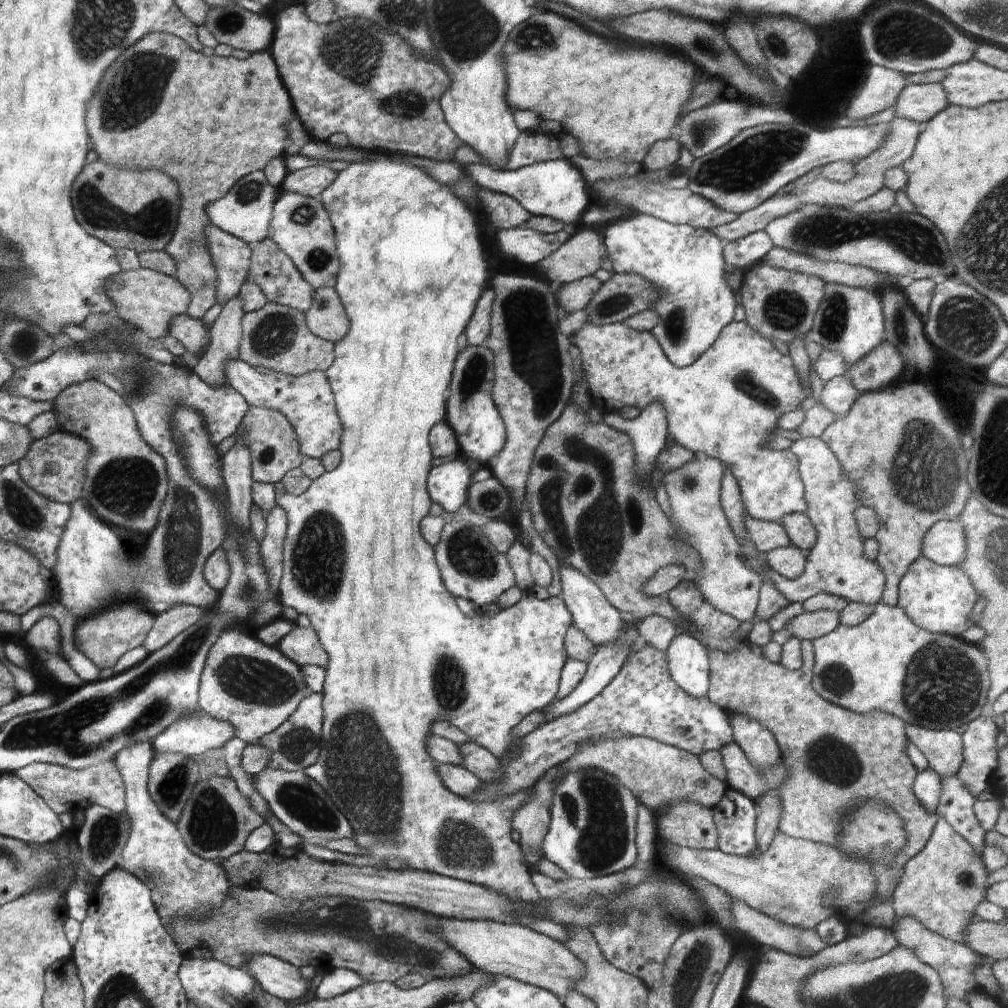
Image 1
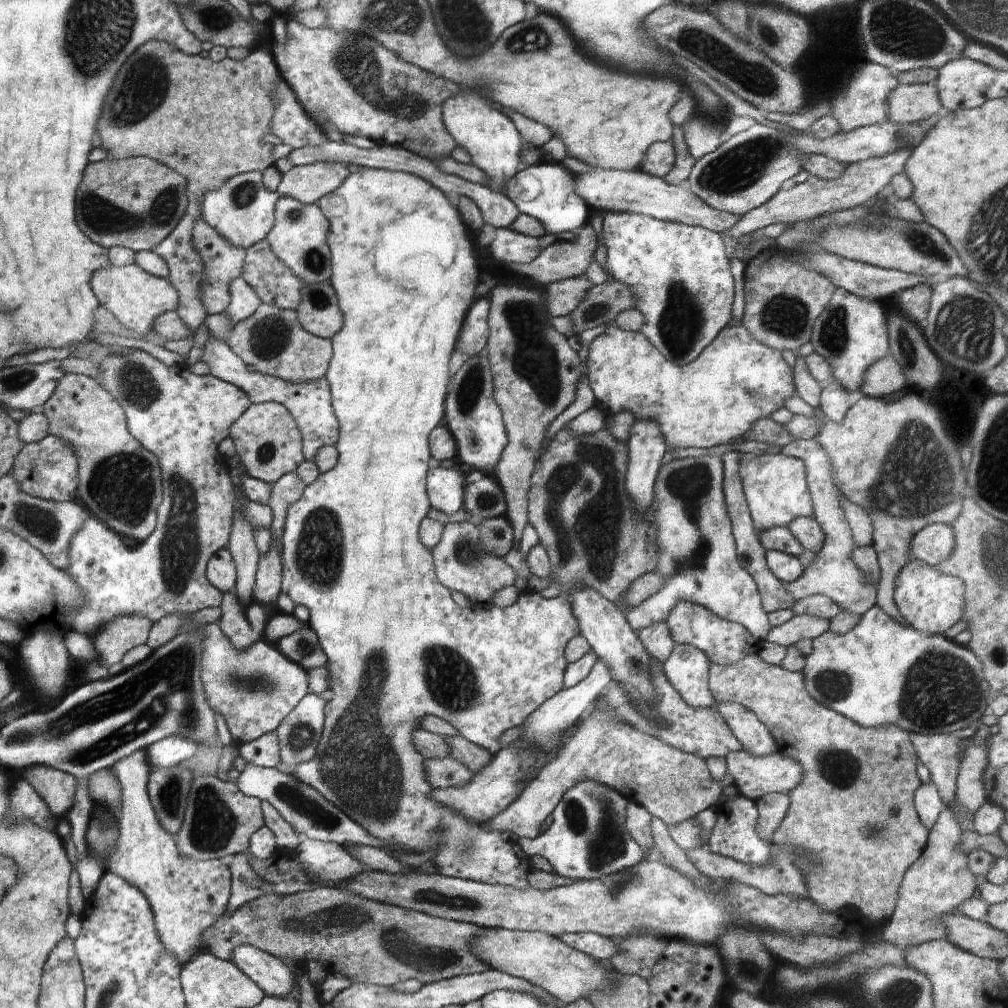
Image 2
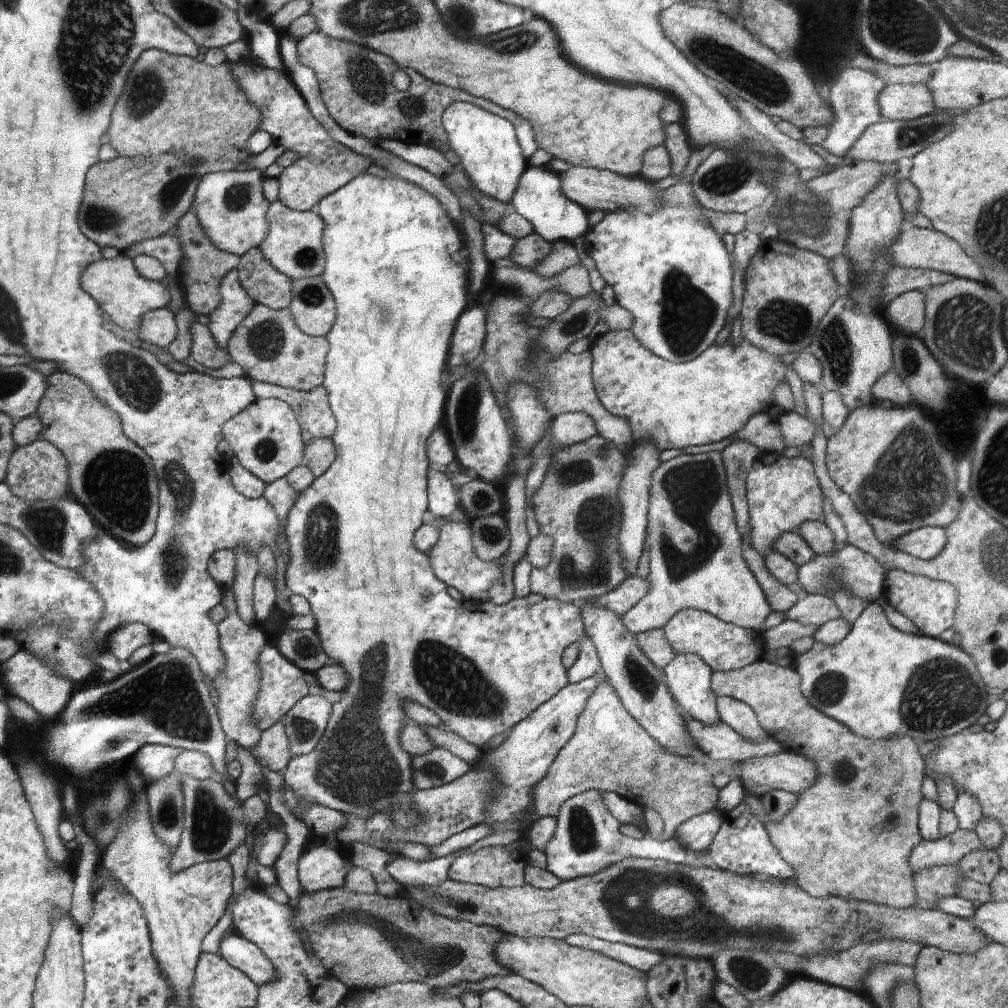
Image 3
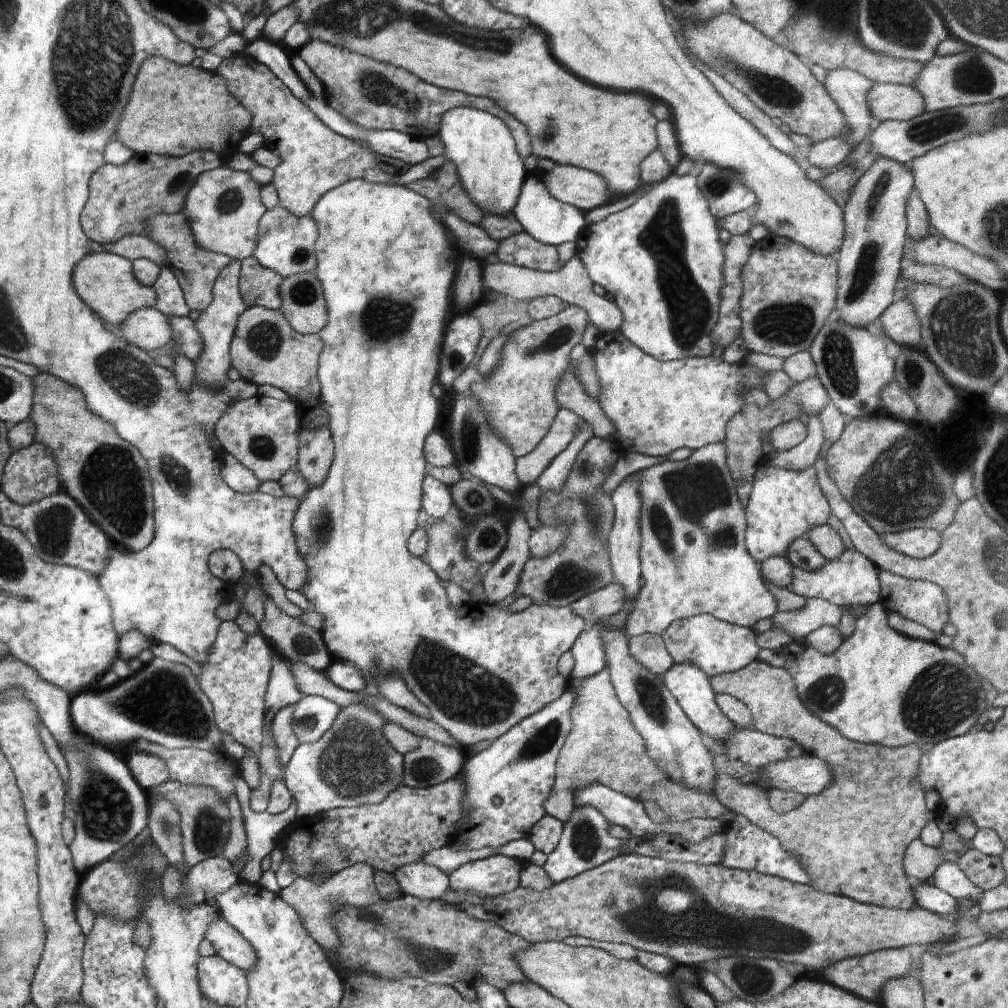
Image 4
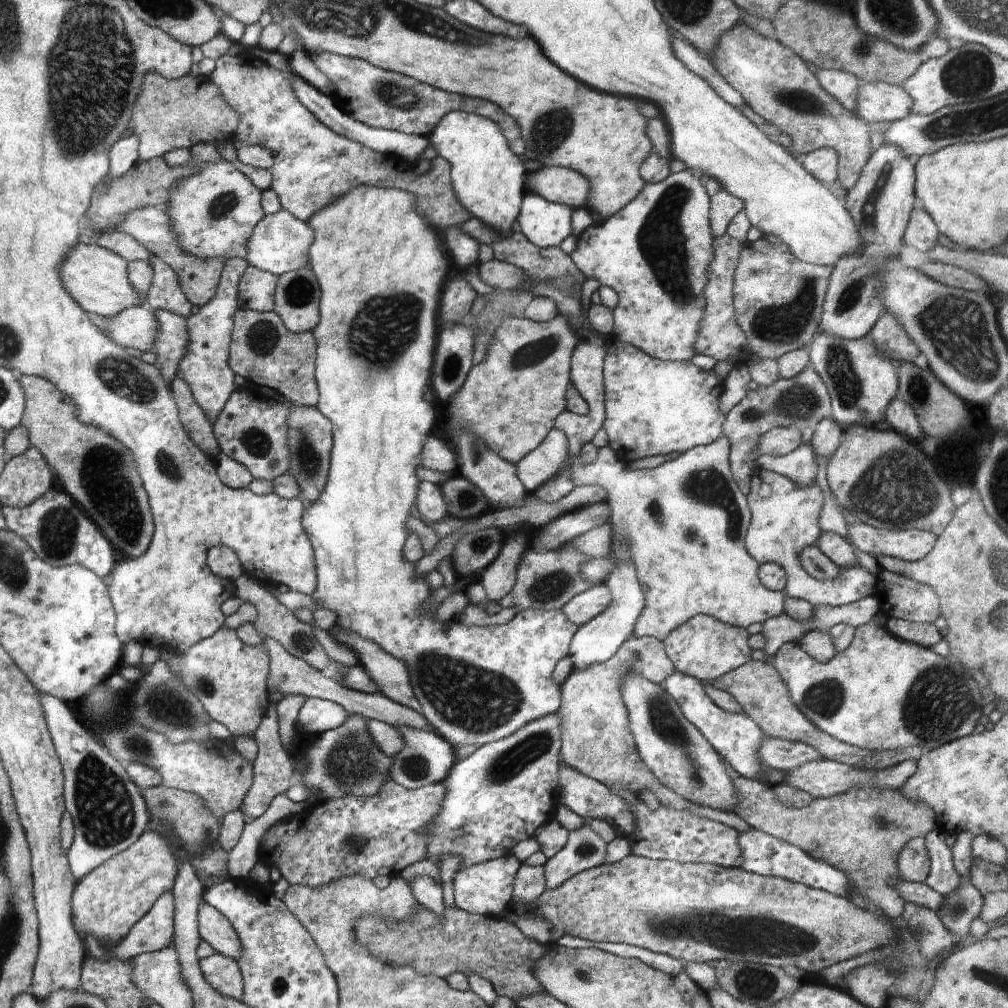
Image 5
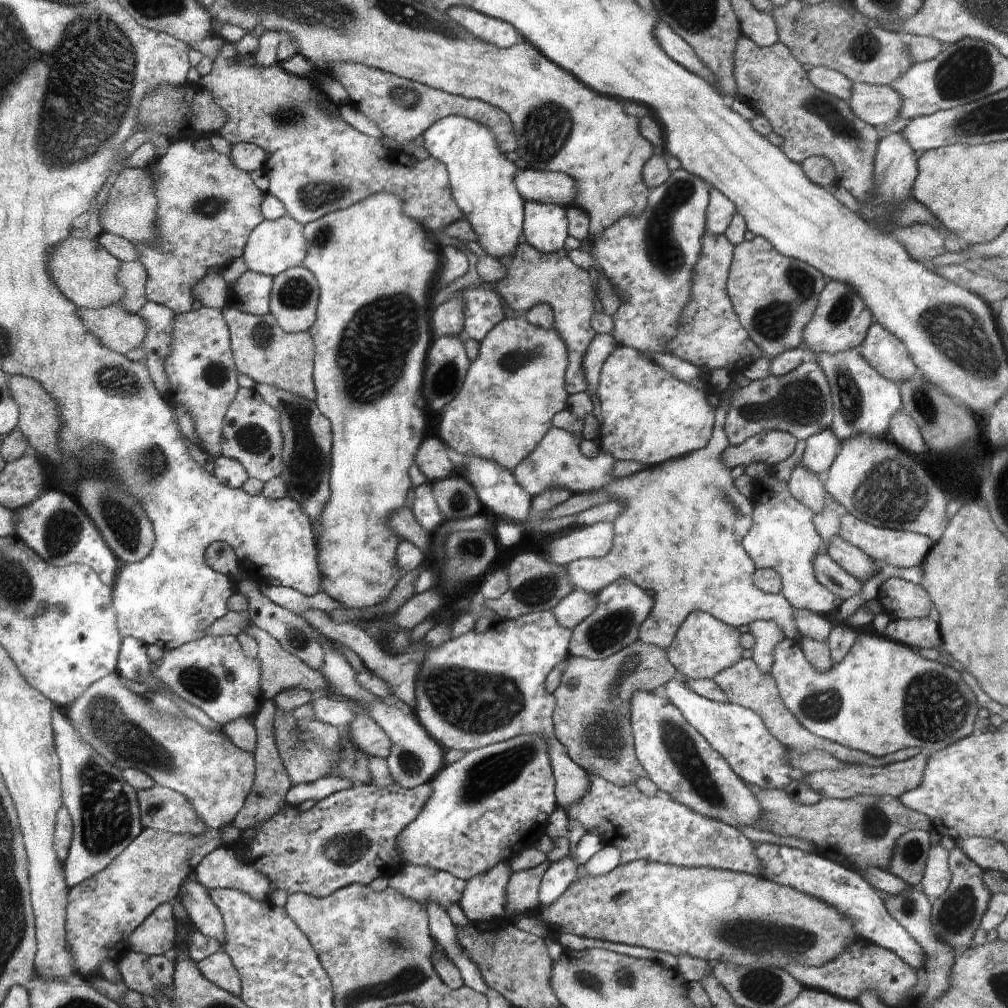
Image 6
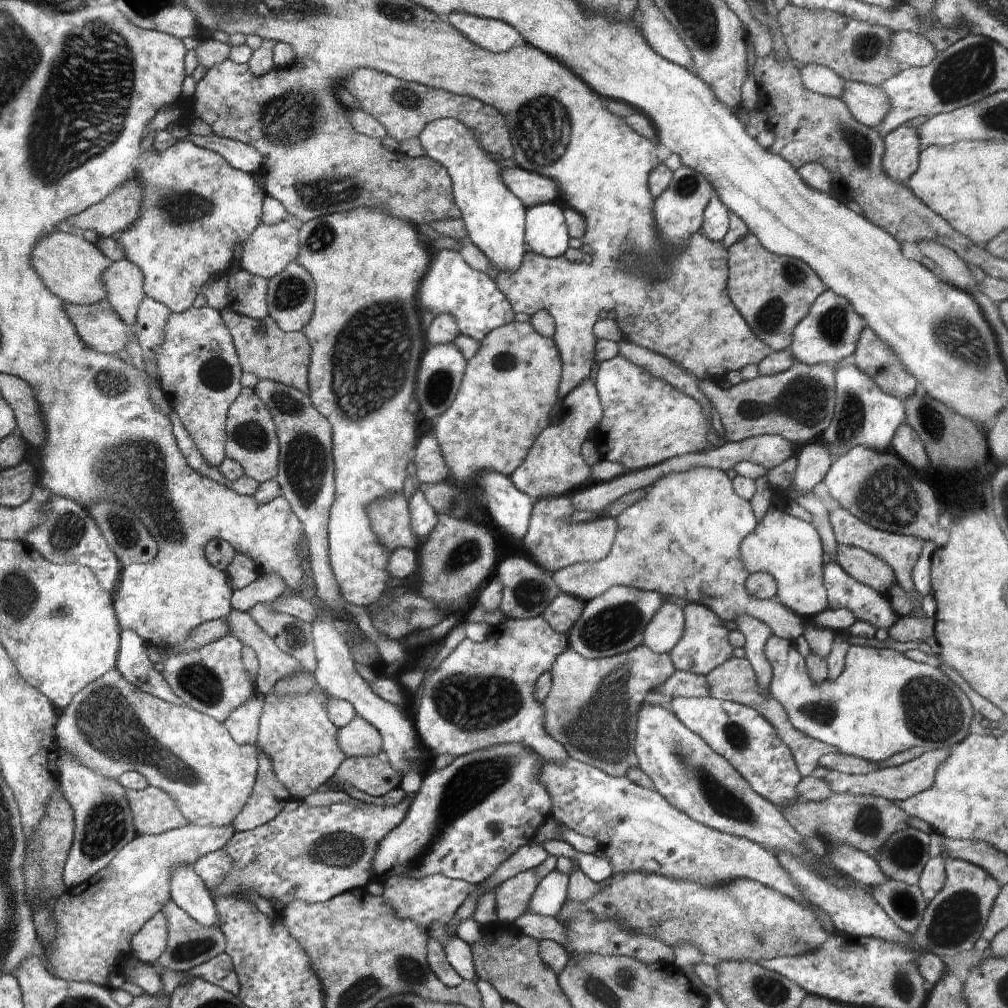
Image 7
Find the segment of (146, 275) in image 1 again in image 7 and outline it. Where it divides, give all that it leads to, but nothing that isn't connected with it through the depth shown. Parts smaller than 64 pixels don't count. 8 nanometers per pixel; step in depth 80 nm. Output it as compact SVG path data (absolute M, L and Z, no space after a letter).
M59 230L50 233L38 241L38 248L34 247L32 252L32 260L33 268L45 285L64 303L91 305L109 299L109 289L103 276L113 261L96 244L86 241L81 233Z

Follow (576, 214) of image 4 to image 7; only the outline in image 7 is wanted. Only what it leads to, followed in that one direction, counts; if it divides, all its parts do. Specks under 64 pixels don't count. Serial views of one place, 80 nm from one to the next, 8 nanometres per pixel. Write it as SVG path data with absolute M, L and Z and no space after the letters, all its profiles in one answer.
M558 202L534 205L525 209L525 241L529 250L557 257L570 248L570 235Z

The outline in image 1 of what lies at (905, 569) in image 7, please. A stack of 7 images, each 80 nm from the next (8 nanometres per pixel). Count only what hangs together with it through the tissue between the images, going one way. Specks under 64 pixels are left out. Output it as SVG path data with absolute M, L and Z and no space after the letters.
M958 518L933 524L923 540L923 556L942 566L956 567L967 557L967 538Z

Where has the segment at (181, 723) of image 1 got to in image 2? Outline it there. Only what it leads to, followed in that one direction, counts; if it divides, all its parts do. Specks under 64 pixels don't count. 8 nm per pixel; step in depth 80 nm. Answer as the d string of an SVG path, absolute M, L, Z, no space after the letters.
M170 735L152 743L146 750L150 767L170 768L182 760L192 758L196 748L201 749L197 742L178 735Z

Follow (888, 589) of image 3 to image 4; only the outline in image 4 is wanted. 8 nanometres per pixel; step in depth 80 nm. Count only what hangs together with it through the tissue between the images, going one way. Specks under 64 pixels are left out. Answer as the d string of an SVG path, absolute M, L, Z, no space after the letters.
M880 570L879 581L881 584L880 600L878 603L888 611L901 614L909 621L921 624L939 635L949 622L949 596L945 588L934 584L932 581L914 580L890 571Z

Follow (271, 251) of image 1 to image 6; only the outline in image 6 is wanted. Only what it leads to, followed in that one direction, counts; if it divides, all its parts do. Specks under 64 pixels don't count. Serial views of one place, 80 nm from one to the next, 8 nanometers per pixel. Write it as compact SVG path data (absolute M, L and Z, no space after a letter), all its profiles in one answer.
M248 270L234 287L229 287L226 304L253 315L268 314L271 312L269 304L272 285L273 276Z

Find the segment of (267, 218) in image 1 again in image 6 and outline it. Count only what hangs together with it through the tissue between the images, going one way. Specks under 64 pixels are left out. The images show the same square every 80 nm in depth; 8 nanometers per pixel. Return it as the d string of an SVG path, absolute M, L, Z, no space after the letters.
M192 138L171 141L165 155L156 158L151 171L157 198L157 242L154 245L137 245L137 258L149 273L148 300L164 305L179 315L190 312L196 306L192 300L193 284L204 278L214 266L242 258L249 236L265 218L260 212L262 192L254 184L249 173L240 170L229 156L215 150L200 152Z

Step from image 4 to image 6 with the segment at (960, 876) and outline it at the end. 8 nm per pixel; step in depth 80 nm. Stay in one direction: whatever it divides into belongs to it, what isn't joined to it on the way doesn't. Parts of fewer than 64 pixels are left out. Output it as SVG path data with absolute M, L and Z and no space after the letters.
M940 841L929 845L927 863L918 886L930 900L944 894L950 884L951 870L948 861L949 851L940 845Z

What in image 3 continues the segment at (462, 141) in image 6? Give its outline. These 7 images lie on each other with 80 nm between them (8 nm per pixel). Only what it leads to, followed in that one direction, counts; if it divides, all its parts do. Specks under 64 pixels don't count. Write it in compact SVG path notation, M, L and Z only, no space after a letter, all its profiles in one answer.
M464 102L446 107L441 121L446 132L444 140L459 156L460 166L473 186L486 196L510 204L518 181L528 167L512 123L478 105Z

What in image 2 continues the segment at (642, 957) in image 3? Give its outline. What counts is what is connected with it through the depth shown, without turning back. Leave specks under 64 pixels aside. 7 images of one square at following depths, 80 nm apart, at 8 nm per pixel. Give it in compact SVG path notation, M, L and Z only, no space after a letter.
M562 933L557 936L564 944L595 957L600 961L609 960L617 953L617 944L614 940L594 933Z

